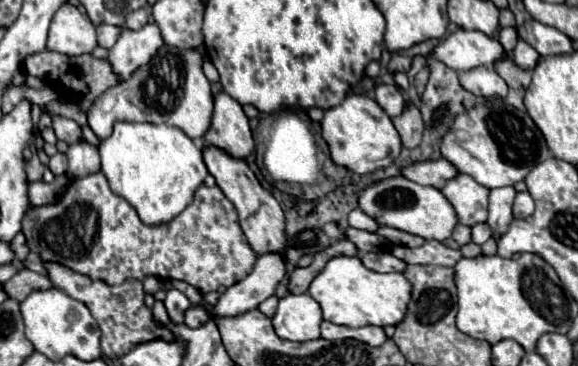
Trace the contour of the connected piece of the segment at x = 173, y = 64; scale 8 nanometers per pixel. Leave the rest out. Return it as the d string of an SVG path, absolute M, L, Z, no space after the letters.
M161 46L149 64L135 70L127 82L109 88L93 102L89 110L89 126L101 140L111 136L113 124L119 120L177 126L189 138L201 140L211 126L213 112L211 84L201 70L201 62L201 48L179 50L171 46Z

